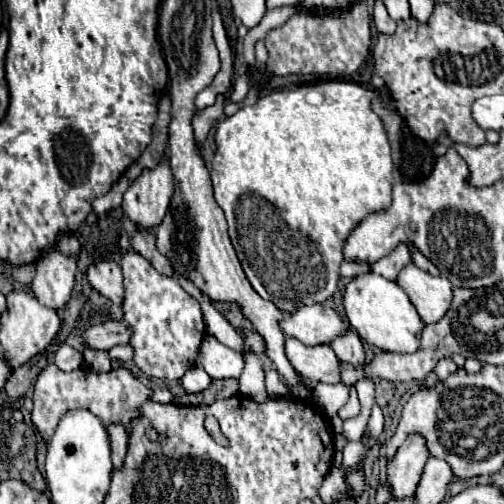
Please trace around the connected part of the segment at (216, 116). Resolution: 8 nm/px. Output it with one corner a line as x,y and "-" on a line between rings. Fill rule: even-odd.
219,99
213,107
207,107
203,111
199,111
195,117
193,117
193,129
195,129
195,141
197,141
197,147
201,149
203,147
203,141
207,137
207,133
211,131
211,127
223,117
223,99

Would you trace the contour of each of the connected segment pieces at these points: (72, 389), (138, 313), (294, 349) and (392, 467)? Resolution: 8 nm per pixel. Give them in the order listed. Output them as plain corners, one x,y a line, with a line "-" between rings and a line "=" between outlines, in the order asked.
47,365
35,383
35,393
33,393
35,405
31,411
31,419
37,431
43,435
43,439
51,437
63,413
77,407
87,407
91,413
95,413
103,421
103,425
123,423
127,427
129,419
139,415
139,407
143,401
149,399
149,395
151,391
137,377
133,377
131,371
127,371
125,367
113,369
111,373
97,375
97,373
91,373
91,369
87,367
71,371
71,373
63,373
55,365
=
127,251
117,261
123,273
123,321
131,329
129,345
133,347
133,363
149,377
181,379
195,365
199,345
205,337
203,313
173,277
161,275
137,251
=
297,339
285,341
285,355
291,361
293,369
305,381
321,381
321,383
339,383
339,359
335,357
329,345
307,347
=
421,433
407,435
397,455
387,463
387,477
391,477
391,497
411,497
421,481
423,467
429,459
429,449

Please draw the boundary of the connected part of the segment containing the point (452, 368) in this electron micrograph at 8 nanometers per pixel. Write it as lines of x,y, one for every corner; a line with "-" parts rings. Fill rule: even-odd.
441,359
439,363
437,363
437,367
435,367
435,373
437,373
437,377
439,377
439,381
445,381
451,373
455,373
459,367
453,363
453,359

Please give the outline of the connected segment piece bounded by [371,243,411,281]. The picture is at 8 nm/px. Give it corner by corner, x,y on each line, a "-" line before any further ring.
399,243
387,257
379,259
379,261
371,267
371,271
377,273
377,275
381,275
381,277
385,277
385,279
389,279
389,281
393,281
393,279
397,277
397,273
399,273
407,263
411,263
409,247
407,247
405,243

